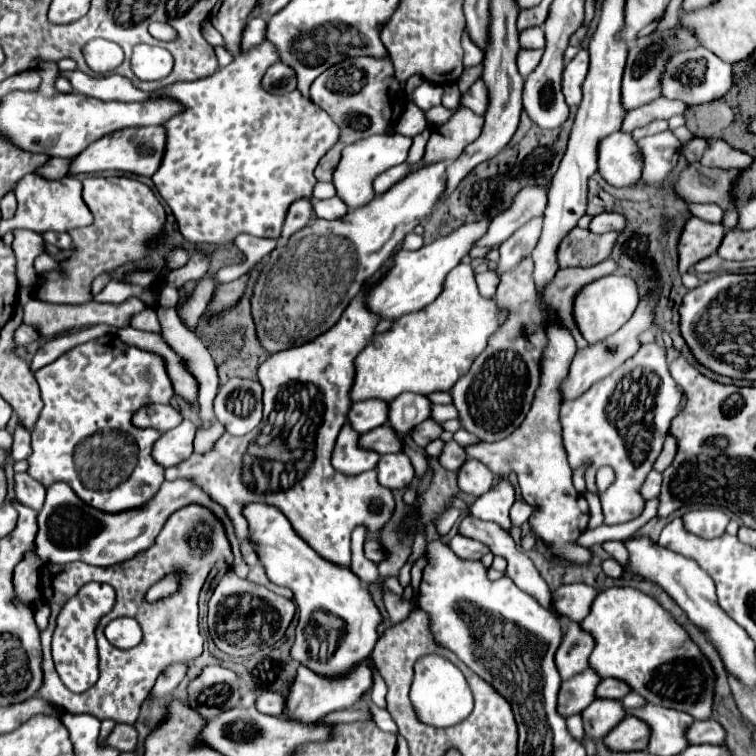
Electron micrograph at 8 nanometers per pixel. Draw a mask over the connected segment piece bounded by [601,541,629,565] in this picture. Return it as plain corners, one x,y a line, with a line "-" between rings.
605,541
605,543
601,543
601,547
613,557
613,559
617,559
621,565
625,565
627,563
627,549
625,549
625,545
621,543
621,541

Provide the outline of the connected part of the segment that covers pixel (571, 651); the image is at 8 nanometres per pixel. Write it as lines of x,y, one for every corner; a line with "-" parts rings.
569,621
563,643
555,655
561,677
569,679
569,677
585,671
585,667
589,667
589,657
593,653
593,647
595,647
593,635
587,633
581,627
581,623

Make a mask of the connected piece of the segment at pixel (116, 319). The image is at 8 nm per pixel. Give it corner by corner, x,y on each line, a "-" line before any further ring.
129,297
125,299
123,303
97,303
97,301
91,301
91,303
85,303
85,305
51,305
51,303
45,303
43,301
37,301
37,299
31,299
27,305
23,305
23,323
29,323
33,327
37,327
41,337
55,337
63,331
71,331
71,329
83,329
83,327
91,327
91,325
97,325
97,323
107,323
111,327
127,327
127,321
133,313
137,311
143,311
145,309
145,303
139,301
137,297

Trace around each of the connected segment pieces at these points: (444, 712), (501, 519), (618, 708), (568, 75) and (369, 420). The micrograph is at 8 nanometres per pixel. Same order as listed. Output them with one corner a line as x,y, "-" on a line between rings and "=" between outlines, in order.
425,655
415,663
415,679
411,685
411,703
423,723
449,727
461,723
473,709
473,695
465,675
441,655
=
499,479
489,493
481,495
467,513
477,519
495,521
501,527
511,527
509,521
509,509
515,503
515,487
509,479
=
595,699
583,713
585,717
585,731
591,739
605,737
623,717
625,707
617,699
=
579,51
575,59
571,59
563,71
563,95
569,107
577,107
583,101
581,85
585,81
585,75
589,71
589,53
=
367,399
361,403
353,403
349,411
349,423
357,433
371,431
389,421
389,403
381,399

